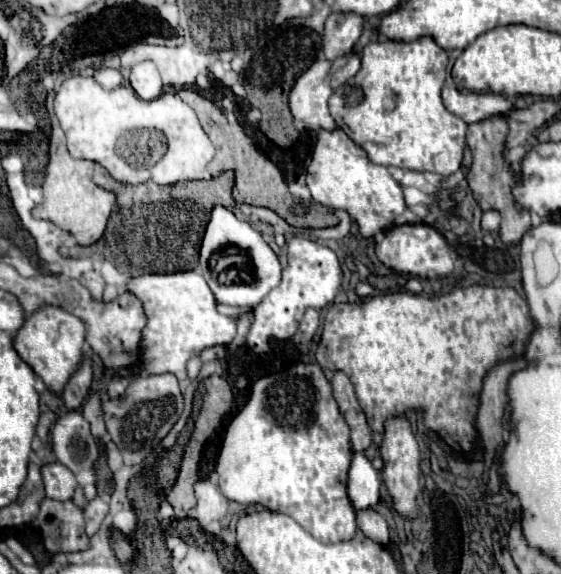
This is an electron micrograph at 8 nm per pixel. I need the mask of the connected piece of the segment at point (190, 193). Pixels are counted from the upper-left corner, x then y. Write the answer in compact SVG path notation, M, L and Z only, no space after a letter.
M99 163L95 165L93 177L99 187L109 189L117 195L117 205L121 209L119 213L123 215L121 237L133 275L177 273L195 269L199 265L199 249L211 209L215 207L215 203L227 209L235 207L235 201L231 197L233 179L233 171L225 171L219 179L213 181L183 181L165 187L151 181L143 185L125 185L115 181Z

